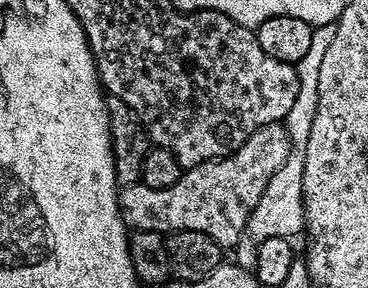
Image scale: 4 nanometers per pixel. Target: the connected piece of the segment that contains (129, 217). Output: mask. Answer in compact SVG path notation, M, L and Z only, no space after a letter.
M283 123L267 124L254 130L233 152L187 169L170 186L151 188L126 184L119 189L120 216L129 229L137 232L201 232L221 246L240 243L248 215L258 206L266 182L288 157L288 132Z

